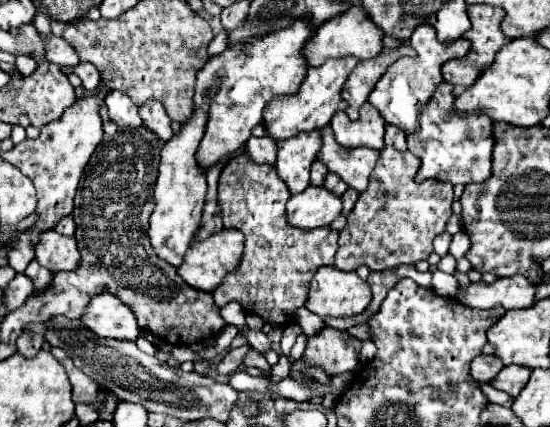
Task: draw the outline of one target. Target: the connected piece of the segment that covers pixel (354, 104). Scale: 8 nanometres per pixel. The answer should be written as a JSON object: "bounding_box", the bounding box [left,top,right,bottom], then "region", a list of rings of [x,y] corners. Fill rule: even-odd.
{"bounding_box":[343,44,415,120],"region":[[[405,44],[401,48],[395,48],[395,50],[385,48],[377,58],[371,58],[369,62],[359,62],[355,66],[355,70],[351,72],[351,76],[347,78],[345,88],[343,88],[343,100],[347,100],[347,104],[349,104],[347,116],[351,120],[357,120],[361,104],[367,102],[371,90],[375,88],[377,80],[385,74],[385,70],[395,60],[399,60],[403,56],[413,56],[413,54],[415,54],[415,50],[409,44]]]}

